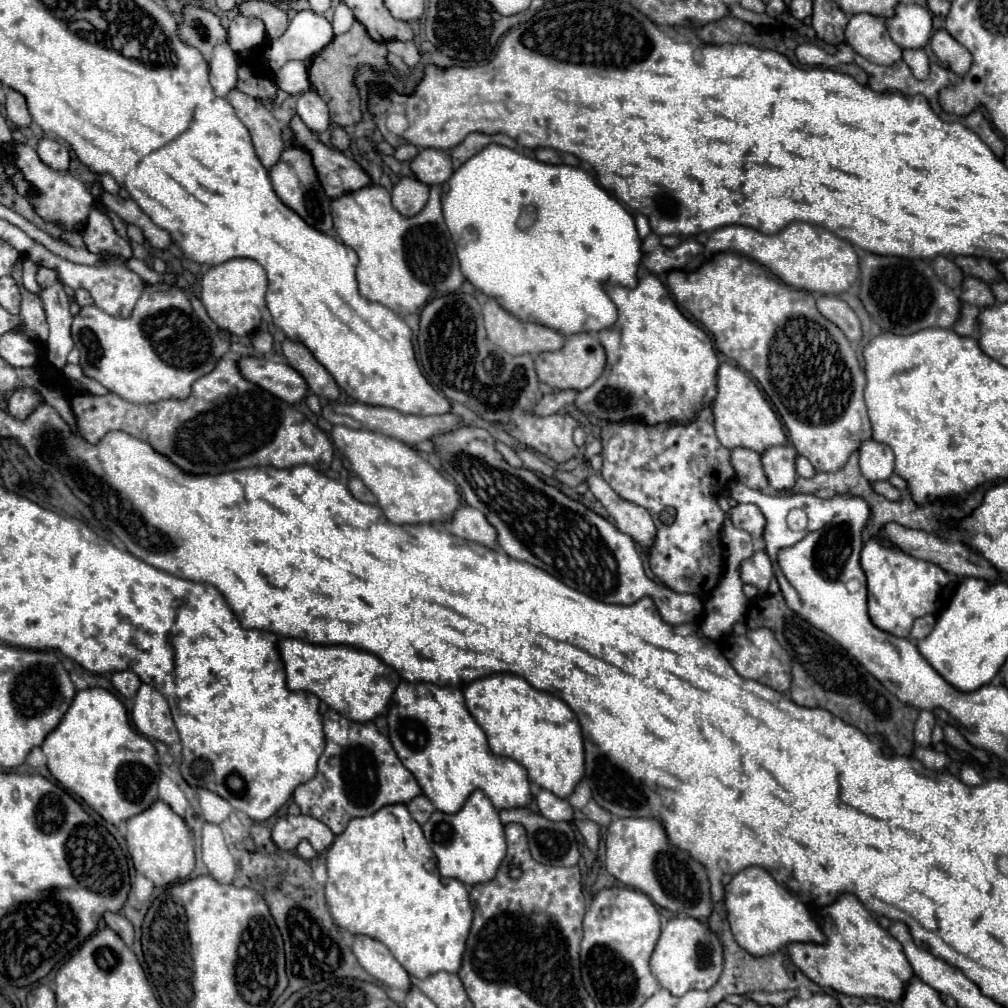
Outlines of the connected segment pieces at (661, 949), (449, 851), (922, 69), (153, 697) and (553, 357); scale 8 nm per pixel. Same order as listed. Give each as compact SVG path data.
M672 918L668 920L662 936L652 952L650 970L672 996L684 996L690 990L708 990L716 984L722 972L722 944L716 934L696 918Z
M476 790L458 814L434 812L430 820L422 826L422 830L436 854L440 874L446 878L460 880L468 886L490 882L506 856L504 826L498 818L498 810L492 806L492 802L482 790Z
M904 50L904 62L910 66L912 74L918 80L924 80L928 76L930 62L928 62L928 56L924 50Z
M142 684L134 698L132 720L136 728L148 738L160 740L164 744L180 742L166 698L148 684Z
M582 332L582 334L574 334L570 338L566 338L564 348L556 350L556 352L542 352L536 356L536 374L540 378L540 382L558 388L558 390L578 390L582 392L584 388L592 386L606 364L606 352L604 346L598 340L596 332Z

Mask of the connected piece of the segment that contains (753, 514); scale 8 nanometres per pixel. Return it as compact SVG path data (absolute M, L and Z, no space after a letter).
M736 504L734 508L728 510L728 516L736 528L746 530L754 538L762 536L766 520L764 520L760 508L756 508L754 504Z

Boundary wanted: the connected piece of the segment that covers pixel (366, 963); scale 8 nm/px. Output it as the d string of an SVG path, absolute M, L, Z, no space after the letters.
M354 936L352 952L356 954L360 966L384 986L398 988L404 992L412 988L408 972L400 966L400 962L390 954L390 950L382 942L372 940L368 936Z

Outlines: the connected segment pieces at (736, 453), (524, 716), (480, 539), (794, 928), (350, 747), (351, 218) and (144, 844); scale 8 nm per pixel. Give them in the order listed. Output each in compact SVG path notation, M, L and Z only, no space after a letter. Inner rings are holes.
M734 448L732 450L732 466L736 470L736 476L742 484L748 488L764 490L768 488L768 478L762 470L760 454L750 448Z
M492 674L478 678L464 690L466 708L486 732L494 754L516 760L528 770L534 784L568 798L584 776L584 744L576 714L564 700L532 688L522 676Z
M468 504L460 506L454 514L454 520L446 522L442 526L458 538L484 544L486 548L498 546L496 528L492 528L492 524L488 524L488 518L480 510L468 506Z
M746 868L738 872L726 886L726 920L734 934L734 940L752 956L770 956L794 942L826 944L826 936L820 932L816 920L808 914L808 908L792 896L784 886L772 880L764 868Z
M330 710L324 714L326 750L318 762L318 774L300 784L294 792L294 802L302 814L324 822L334 834L344 832L356 816L370 816L388 804L408 804L422 794L416 778L396 756L390 740L378 732L374 722L350 722L342 714Z
M378 184L346 192L332 200L336 234L360 258L356 280L364 298L384 304L396 314L414 314L434 294L450 294L462 286L464 276L458 266L454 242L444 224L440 194L442 188L438 184L432 186L428 204L412 218L398 214L388 190Z
M156 800L152 808L126 820L126 844L134 868L138 874L154 882L154 886L168 886L178 880L186 880L194 870L194 846L186 822L162 800Z

